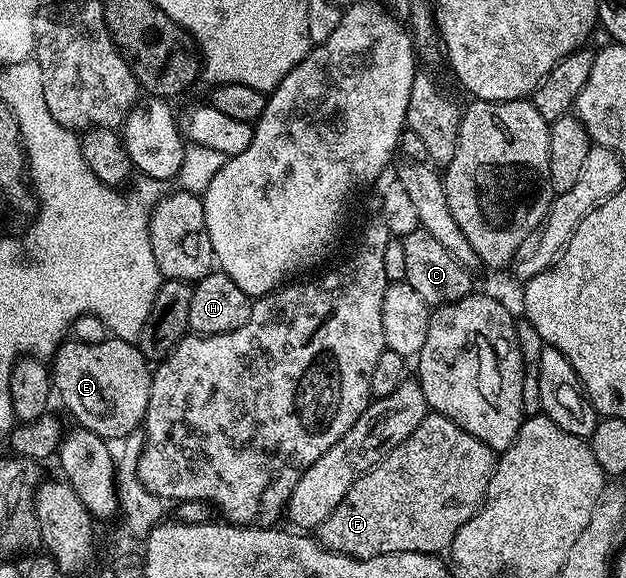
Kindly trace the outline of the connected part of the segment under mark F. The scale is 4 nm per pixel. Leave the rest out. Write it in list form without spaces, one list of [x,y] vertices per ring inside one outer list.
[[[432,412],[426,413],[425,419],[419,424],[419,428],[415,428],[415,432],[411,432],[411,436],[407,436],[407,440],[403,440],[403,444],[396,446],[387,456],[383,456],[383,460],[379,460],[379,464],[375,464],[362,478],[355,480],[355,484],[347,492],[347,496],[343,496],[343,500],[339,500],[335,512],[331,512],[331,516],[327,516],[327,520],[323,520],[323,524],[319,527],[320,545],[335,554],[345,554],[348,558],[374,558],[375,556],[398,554],[399,552],[440,555],[441,550],[448,551],[452,547],[455,532],[459,532],[459,528],[463,528],[463,524],[467,524],[467,520],[475,517],[477,511],[485,503],[485,493],[489,487],[493,470],[497,467],[497,459],[498,455],[492,448],[479,440],[475,440],[475,436],[463,432],[463,428],[459,428],[459,424],[447,420],[447,416]]]

